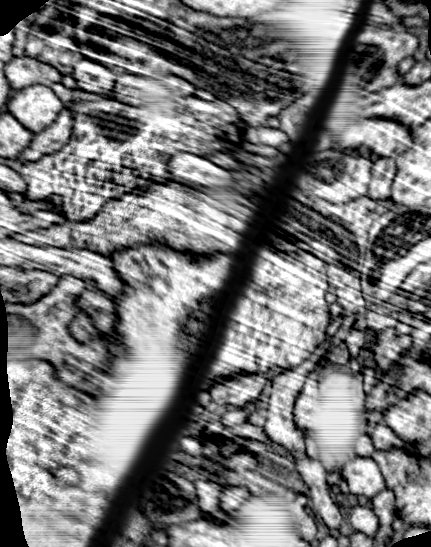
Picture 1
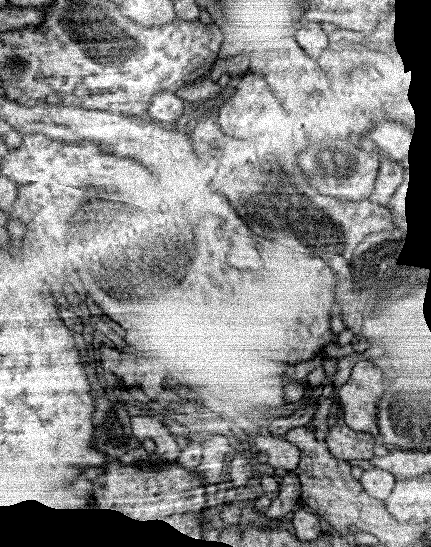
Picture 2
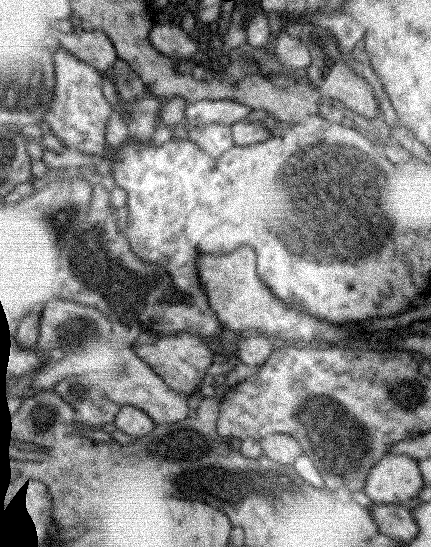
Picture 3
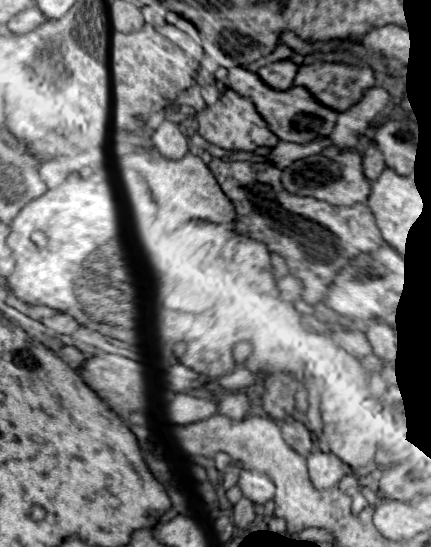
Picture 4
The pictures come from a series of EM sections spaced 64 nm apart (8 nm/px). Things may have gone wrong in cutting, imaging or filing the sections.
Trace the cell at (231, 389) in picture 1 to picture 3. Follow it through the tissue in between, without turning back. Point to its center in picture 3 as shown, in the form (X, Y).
(245, 134)

